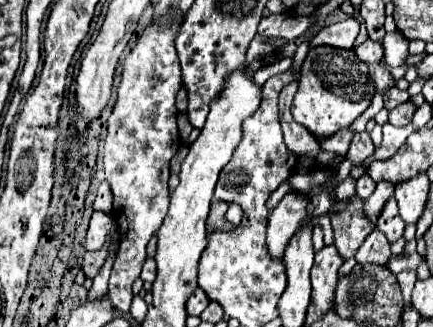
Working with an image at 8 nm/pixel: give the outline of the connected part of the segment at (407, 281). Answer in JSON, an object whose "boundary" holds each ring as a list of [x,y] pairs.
{"boundary":[[[401,271],[397,275],[397,281],[399,281],[403,297],[405,297],[405,309],[409,309],[411,307],[411,289],[413,289],[413,285],[417,281],[417,275],[415,275],[415,271]]]}

